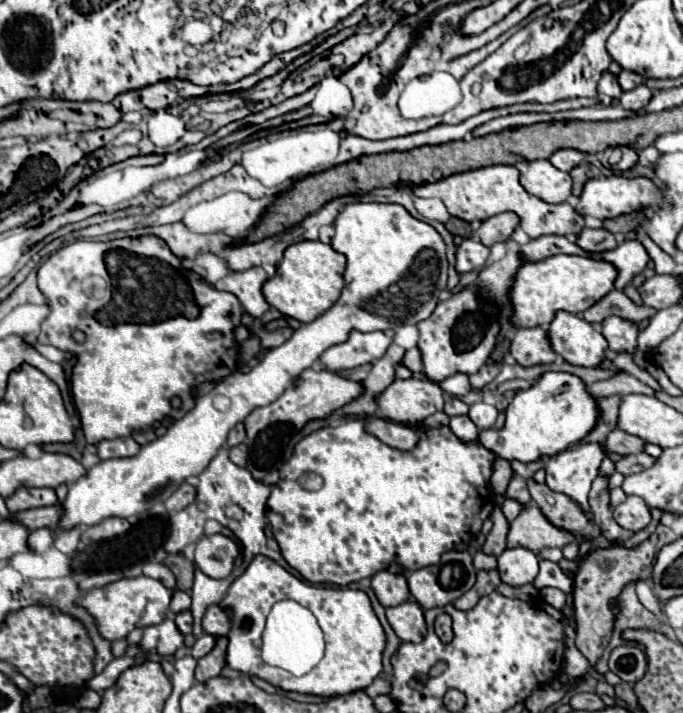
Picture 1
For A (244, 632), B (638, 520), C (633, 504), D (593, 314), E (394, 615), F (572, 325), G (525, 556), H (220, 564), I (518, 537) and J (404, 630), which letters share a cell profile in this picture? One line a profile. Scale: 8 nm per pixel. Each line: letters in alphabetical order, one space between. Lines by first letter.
A
B C
D
E J
F
G
H
I

